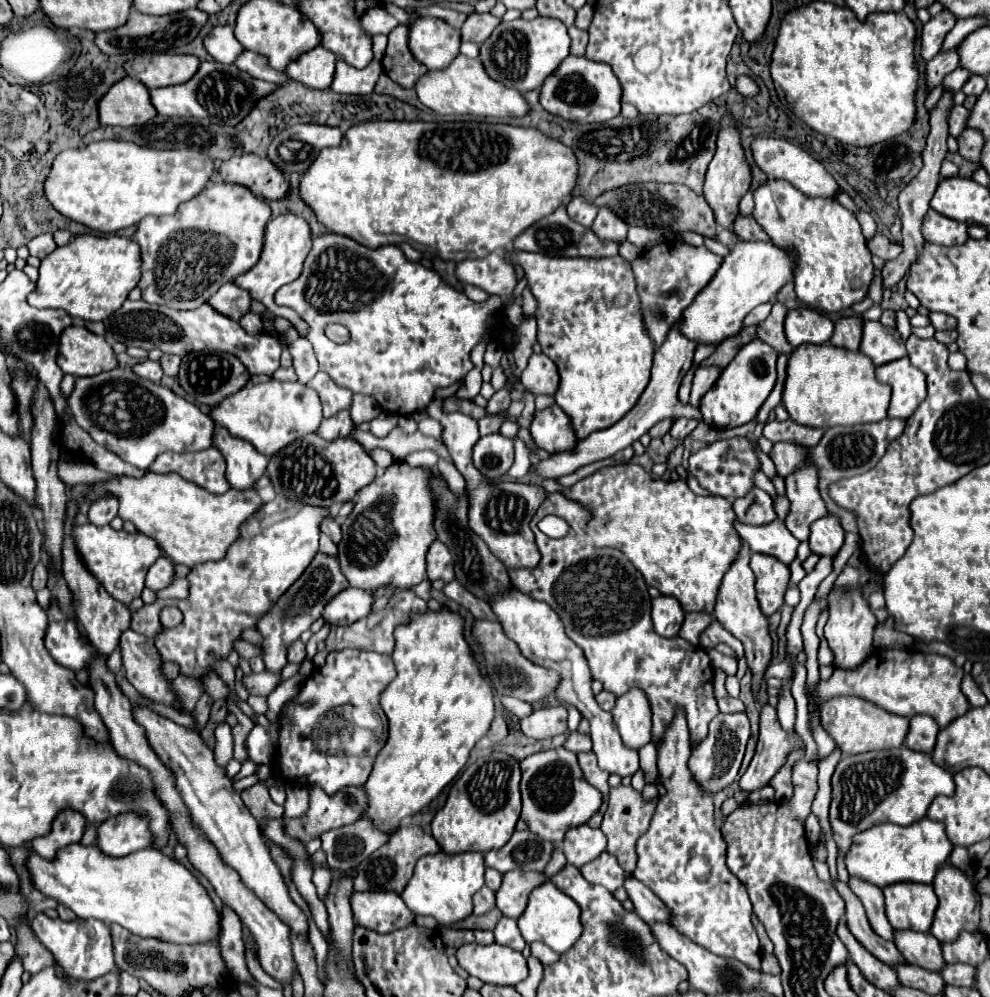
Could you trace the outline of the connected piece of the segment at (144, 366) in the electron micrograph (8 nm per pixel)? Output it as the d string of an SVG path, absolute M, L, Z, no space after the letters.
M146 359L146 361L142 361L142 363L136 363L136 365L132 367L132 371L134 371L136 375L144 377L144 379L154 381L154 383L160 383L160 379L162 379L162 367L160 367L158 361Z

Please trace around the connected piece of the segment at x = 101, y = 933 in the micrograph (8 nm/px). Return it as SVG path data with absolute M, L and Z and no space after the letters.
M38 913L32 919L32 929L38 935L40 943L52 951L56 963L72 977L78 981L92 981L98 979L102 975L106 975L108 971L114 969L114 955L112 955L112 937L110 937L110 929L100 923L100 921L84 921L84 919L76 919L76 921L62 921L58 919L50 919L44 913Z

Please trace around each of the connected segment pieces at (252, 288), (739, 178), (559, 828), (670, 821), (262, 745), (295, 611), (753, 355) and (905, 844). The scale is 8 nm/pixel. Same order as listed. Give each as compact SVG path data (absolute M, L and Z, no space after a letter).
M278 215L278 217L270 219L268 225L266 225L266 229L264 229L264 247L262 247L262 255L260 255L258 263L256 263L250 271L246 271L244 275L238 275L238 277L234 279L234 283L236 283L238 287L246 289L252 299L264 303L270 313L288 319L296 328L299 335L304 338L308 332L306 322L302 321L294 310L280 307L276 305L272 299L274 299L274 293L276 293L282 285L294 281L294 279L300 275L302 263L304 263L310 247L312 247L312 235L310 235L308 223L306 223L304 219L300 219L300 217L296 217L296 215Z
M724 117L716 145L718 145L716 155L710 161L706 177L704 177L704 199L708 201L710 209L714 211L716 223L720 227L724 227L724 229L730 229L734 219L738 217L738 203L748 193L750 181L752 181L750 167L748 167L748 163L744 159L744 149L740 145L740 135L736 131L736 123L734 123L732 117Z
M564 747L538 751L524 761L520 761L522 769L522 821L530 827L532 833L542 837L544 841L552 841L560 845L566 831L586 823L602 805L602 795L598 789L588 785L584 779L576 755Z
M676 709L676 717L662 733L656 751L658 751L656 765L658 765L658 773L662 775L662 785L666 787L666 795L660 797L648 831L636 841L638 863L632 875L640 879L646 887L650 887L652 893L666 905L666 909L670 911L670 925L678 933L690 937L694 943L702 945L710 953L716 951L716 955L720 957L742 961L750 969L760 971L760 941L750 921L752 905L746 887L736 879L736 875L726 865L726 845L720 829L714 823L712 795L704 793L700 785L694 783L692 773L686 767L686 761L690 757L690 733L682 709Z
M256 725L246 741L246 747L248 747L248 755L250 759L260 765L260 763L272 763L272 741L270 741L270 735L268 735L268 729L266 727L260 727Z
M318 553L312 559L312 563L308 565L308 569L300 575L300 579L280 597L278 605L272 607L270 613L258 621L258 631L264 635L264 643L262 643L264 657L262 659L264 659L268 671L278 671L288 663L286 661L288 645L292 641L296 641L302 631L310 629L310 625L322 617L324 605L346 587L348 587L348 581L338 567L338 559L324 555L324 553Z
M758 337L746 343L740 353L730 361L730 365L720 373L720 379L714 387L702 397L700 411L706 425L714 429L738 427L752 421L760 409L760 405L770 395L776 381L776 357L778 353Z
M924 817L908 827L882 823L854 837L854 843L846 855L846 867L850 875L862 877L880 889L898 881L932 883L936 871L948 863L952 849L954 845L950 843L946 827L940 821Z

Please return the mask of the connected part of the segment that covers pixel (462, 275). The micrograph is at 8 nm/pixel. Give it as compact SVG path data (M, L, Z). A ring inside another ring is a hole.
M490 253L484 259L464 259L456 263L456 279L502 299L512 295L518 283L512 265L502 257L502 253Z

